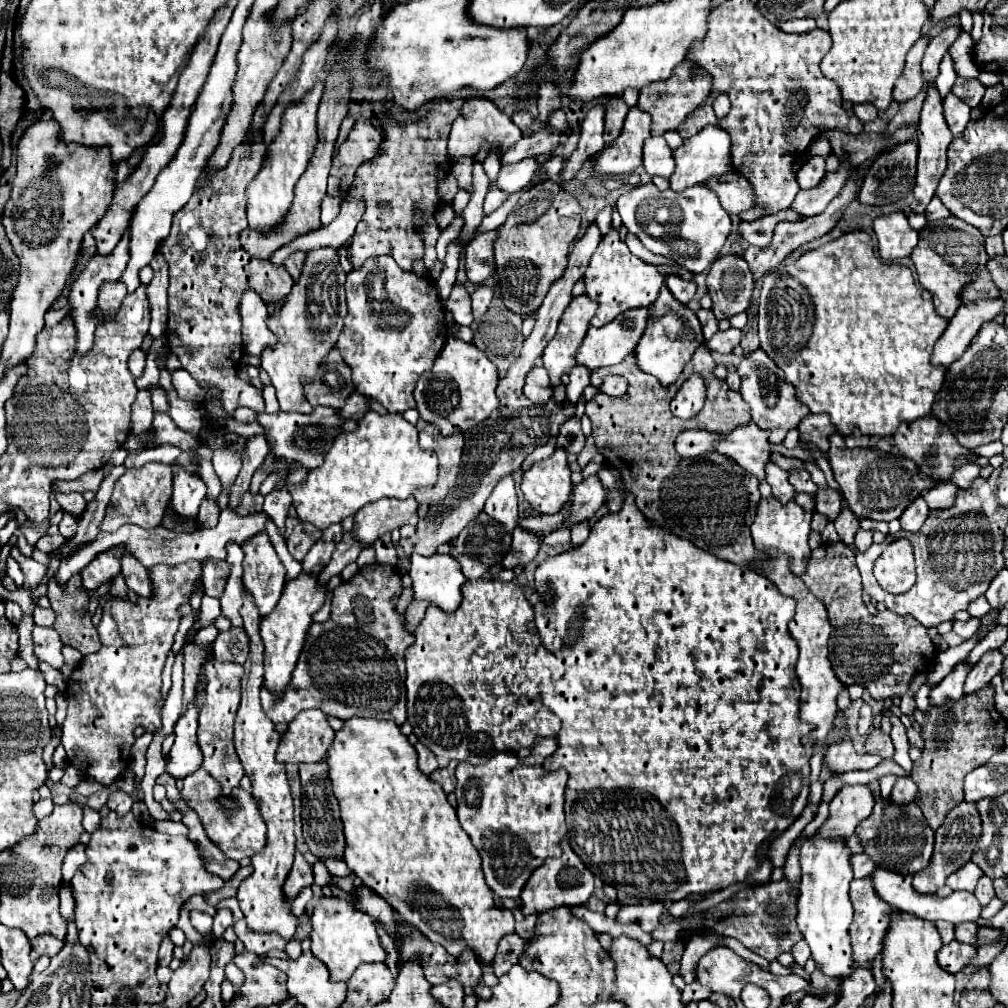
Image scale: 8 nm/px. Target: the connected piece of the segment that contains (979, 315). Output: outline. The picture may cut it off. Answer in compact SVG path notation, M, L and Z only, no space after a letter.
M982 299L982 301L972 301L962 305L960 311L954 315L954 319L948 323L946 331L940 335L938 343L934 345L930 363L948 369L968 349L980 325L992 321L1002 309L1004 309L1002 299L992 299L992 301Z

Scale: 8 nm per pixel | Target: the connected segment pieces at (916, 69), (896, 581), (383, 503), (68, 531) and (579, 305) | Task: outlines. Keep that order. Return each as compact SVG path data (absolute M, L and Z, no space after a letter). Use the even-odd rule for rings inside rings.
M918 39L920 43L914 45L910 51L908 51L908 57L906 57L906 67L898 79L898 83L894 85L894 101L898 103L904 103L912 97L916 97L922 89L922 69L920 69L920 59L928 47L928 41L926 39Z
M908 539L892 541L886 547L886 551L876 559L874 577L884 591L894 595L912 589L912 585L916 583L916 565L914 551Z
M410 495L408 499L378 499L378 503L368 503L358 511L354 533L360 543L372 545L380 535L400 529L402 525L418 523L418 503Z
M64 513L62 521L60 521L60 525L58 525L60 535L62 535L62 537L66 537L66 539L68 539L68 537L74 537L74 535L76 535L76 529L78 529L78 523L76 523L74 515Z
M588 295L574 297L566 307L558 331L554 339L546 345L542 355L544 367L554 383L560 383L560 377L576 365L574 355L590 327L590 319L594 317L596 309L598 303L592 301Z

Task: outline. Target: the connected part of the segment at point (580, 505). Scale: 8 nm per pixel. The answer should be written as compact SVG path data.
M592 475L584 479L580 485L574 487L574 499L570 503L570 513L562 525L570 529L576 523L592 519L592 515L602 507L604 499L606 499L606 491L602 483L598 481L598 477Z

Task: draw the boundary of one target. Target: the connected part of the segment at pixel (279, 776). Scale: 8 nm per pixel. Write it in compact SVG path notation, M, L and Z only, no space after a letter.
M244 589L244 605L242 605L240 615L244 619L244 629L250 637L250 655L248 655L248 661L244 663L246 673L242 677L242 703L240 703L236 725L234 725L234 745L246 769L246 775L254 787L252 795L260 803L260 815L264 817L268 833L266 833L266 847L260 853L252 855L254 873L238 889L238 901L248 921L248 927L252 931L264 931L264 933L278 931L284 939L290 939L294 935L298 919L290 913L292 903L284 897L282 883L292 867L294 853L296 853L294 851L294 807L292 807L292 795L290 795L290 785L286 779L284 763L278 763L274 759L276 747L280 743L280 733L274 729L274 723L266 717L260 705L260 687L264 683L262 639L258 635L260 613L254 605L252 595L248 595L246 589Z

